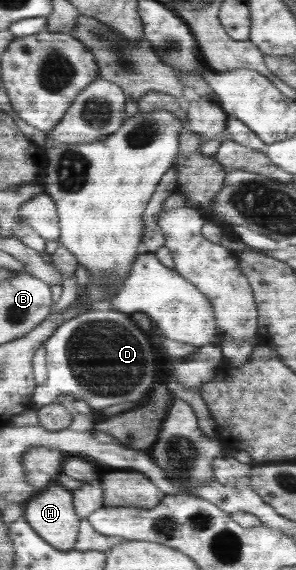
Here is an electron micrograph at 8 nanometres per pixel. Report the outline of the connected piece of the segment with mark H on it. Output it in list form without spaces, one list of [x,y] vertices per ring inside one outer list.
[[[57,482],[49,484],[45,489],[36,493],[29,502],[25,503],[24,517],[35,533],[53,547],[63,551],[74,548],[75,541],[78,540],[79,528],[81,528],[81,519],[74,509],[71,490]]]

